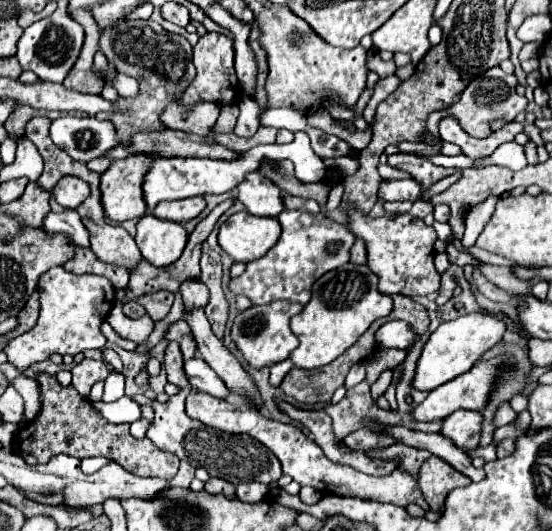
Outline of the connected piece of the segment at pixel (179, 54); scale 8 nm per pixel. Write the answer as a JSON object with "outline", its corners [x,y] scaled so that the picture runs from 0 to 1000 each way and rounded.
{"outline":[[[236,38],[192,53],[181,68],[181,94],[192,102],[196,117],[217,132],[232,136],[254,154],[254,173],[246,185],[214,185],[207,207],[185,211],[174,222],[199,226],[221,267],[236,264],[246,249],[283,249],[293,245],[290,215],[312,192],[315,177],[333,173],[333,166],[351,151],[355,132],[348,121],[348,87],[333,68],[301,60],[279,38]]]}

